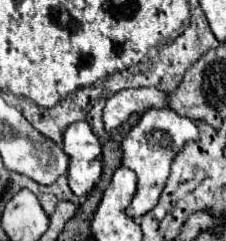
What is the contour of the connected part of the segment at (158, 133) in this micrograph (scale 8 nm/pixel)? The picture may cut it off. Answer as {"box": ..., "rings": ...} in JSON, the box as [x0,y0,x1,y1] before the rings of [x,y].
{"box":[123,108,199,218],"rings":[[[149,108],[141,116],[139,124],[123,140],[123,166],[131,168],[139,176],[137,194],[135,194],[131,206],[127,208],[127,216],[141,218],[151,208],[155,208],[155,204],[159,202],[159,196],[165,188],[165,182],[171,174],[171,162],[183,150],[183,146],[191,140],[199,140],[199,130],[197,130],[195,122],[189,118],[181,118],[171,108]]]}

